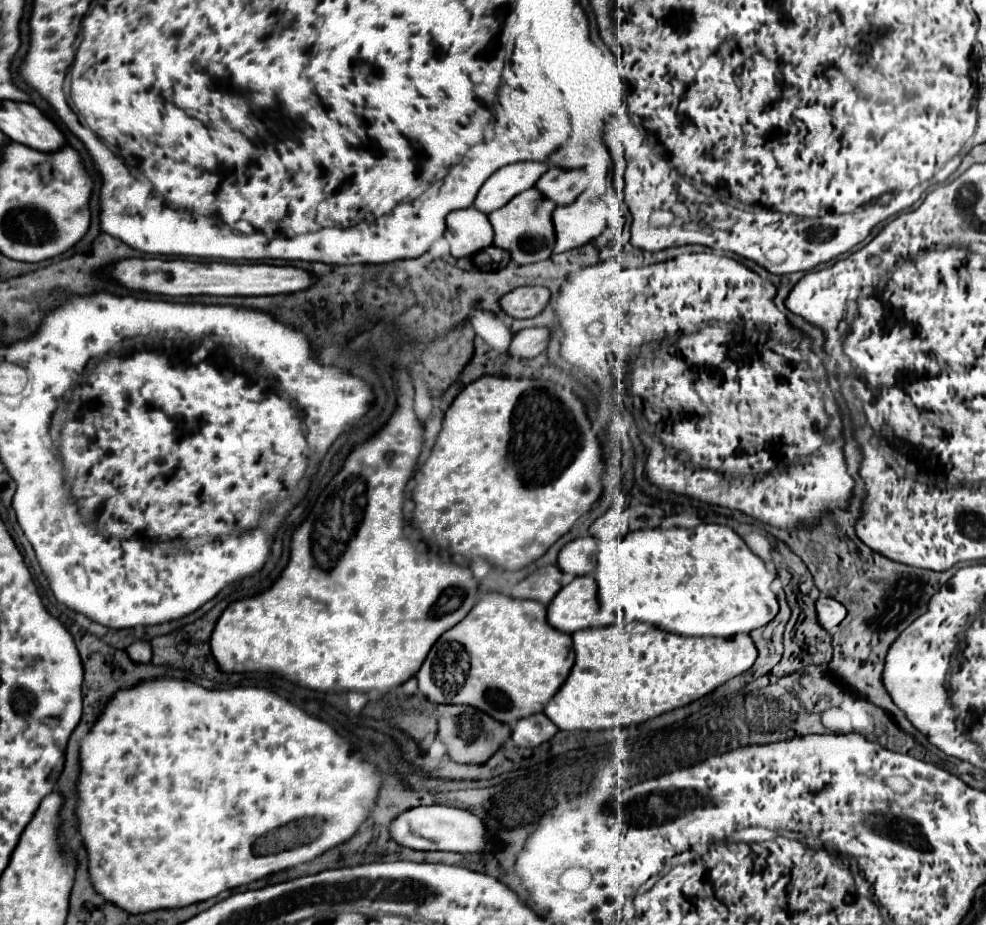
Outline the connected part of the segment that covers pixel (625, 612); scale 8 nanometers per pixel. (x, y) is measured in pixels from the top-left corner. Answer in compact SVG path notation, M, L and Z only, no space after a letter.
M698 524L690 530L642 528L627 535L606 542L598 540L607 545L607 552L597 556L594 570L600 604L612 608L624 622L648 622L682 636L734 636L738 632L762 628L778 614L778 600L770 588L776 576L732 528L720 524Z

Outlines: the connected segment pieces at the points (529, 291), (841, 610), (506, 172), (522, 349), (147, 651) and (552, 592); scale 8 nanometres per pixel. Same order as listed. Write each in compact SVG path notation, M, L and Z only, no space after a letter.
M522 286L508 292L500 304L512 318L534 318L550 300L550 290L544 286Z
M824 594L816 602L816 610L818 610L818 622L820 622L820 626L826 628L828 632L834 632L836 626L846 616L846 608L838 600L834 600L830 596L824 596Z
M518 162L496 170L492 178L488 178L480 188L474 208L484 214L502 208L516 194L532 188L544 170L548 170L544 162Z
M526 328L526 330L520 330L512 338L510 354L518 356L518 358L536 358L540 352L546 352L548 340L550 340L550 328Z
M140 640L140 642L134 642L128 646L128 654L134 662L150 662L152 658L152 646L150 642L146 640Z
M544 566L536 572L528 574L522 582L518 582L512 590L514 598L526 598L526 600L538 600L544 606L550 604L550 600L558 594L562 588L562 570L558 566Z

